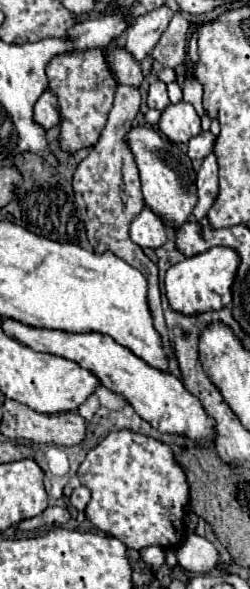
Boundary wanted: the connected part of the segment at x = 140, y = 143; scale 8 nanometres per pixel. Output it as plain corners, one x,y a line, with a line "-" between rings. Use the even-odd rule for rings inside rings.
133,127
127,135
127,143
137,161
145,203
151,207
153,213
157,213
165,221
171,221
175,227
185,223
197,203
195,169
187,153
181,149
181,145
171,143
151,127

